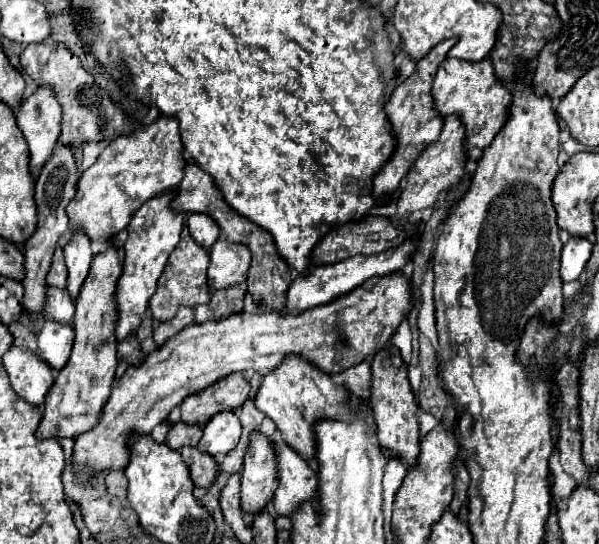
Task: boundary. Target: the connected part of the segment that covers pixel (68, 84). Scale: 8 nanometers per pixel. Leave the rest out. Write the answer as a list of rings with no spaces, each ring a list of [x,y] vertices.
[[[33,43],[33,45],[27,45],[21,53],[19,53],[19,59],[21,59],[21,67],[25,69],[25,73],[41,87],[41,85],[47,85],[55,91],[55,99],[61,103],[63,107],[63,121],[61,121],[61,135],[59,135],[59,143],[63,143],[65,147],[81,147],[85,143],[99,143],[99,141],[111,141],[119,135],[131,135],[135,131],[135,123],[131,117],[127,117],[109,97],[107,93],[103,91],[103,87],[97,83],[97,79],[93,75],[89,75],[83,67],[81,67],[81,61],[65,47],[65,43]]]

